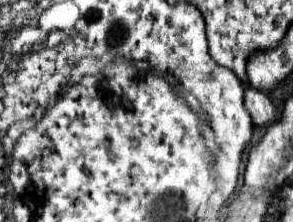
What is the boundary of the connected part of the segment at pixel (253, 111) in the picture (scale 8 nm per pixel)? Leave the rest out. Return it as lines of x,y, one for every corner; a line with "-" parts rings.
253,87
245,89
245,107
255,125
267,125
275,121
275,107
263,91
257,91

